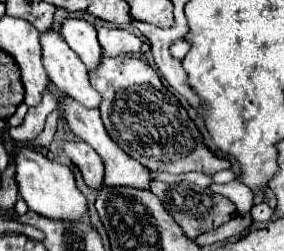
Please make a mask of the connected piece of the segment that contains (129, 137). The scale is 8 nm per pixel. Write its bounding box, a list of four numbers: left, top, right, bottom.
[91,56,231,176]

